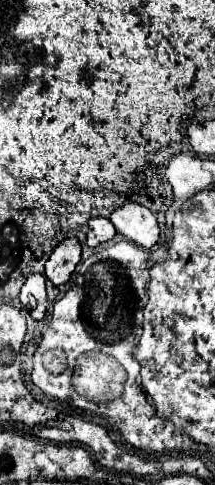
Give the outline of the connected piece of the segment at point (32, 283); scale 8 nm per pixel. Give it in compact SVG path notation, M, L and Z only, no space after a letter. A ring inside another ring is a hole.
M31 274L25 284L21 286L19 300L25 308L29 308L31 316L35 320L43 320L47 310L47 290L45 290L45 276L43 274Z

